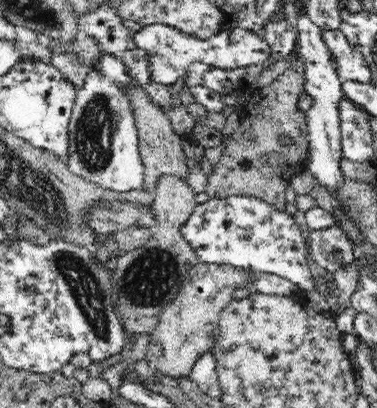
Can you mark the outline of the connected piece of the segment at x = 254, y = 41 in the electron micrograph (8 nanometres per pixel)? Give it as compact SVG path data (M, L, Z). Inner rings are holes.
M151 24L143 26L132 35L132 40L139 49L148 53L148 72L150 81L153 83L163 83L170 87L181 76L186 75L186 71L192 65L206 65L222 70L233 68L244 68L264 62L271 53L271 48L265 40L252 31L237 28L235 25L225 25L215 34L207 39L197 39L196 36L179 31L176 27L163 24Z

